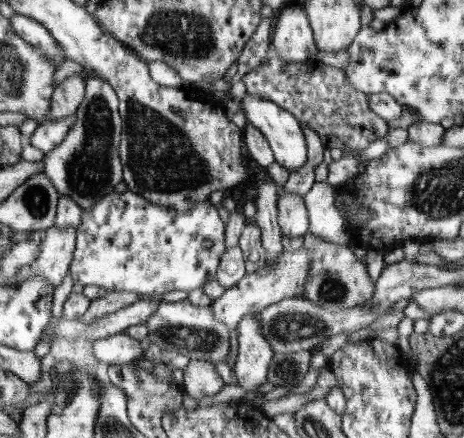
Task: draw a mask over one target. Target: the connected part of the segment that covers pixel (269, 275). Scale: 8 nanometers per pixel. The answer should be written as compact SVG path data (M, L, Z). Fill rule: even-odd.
M301 247L296 252L283 250L281 256L270 265L258 269L254 273L245 274L241 282L229 288L216 301L211 302L213 316L220 323L225 323L232 330L240 320L249 313L259 313L269 305L281 302L286 298L302 298L305 296L305 281L309 268L309 249Z

